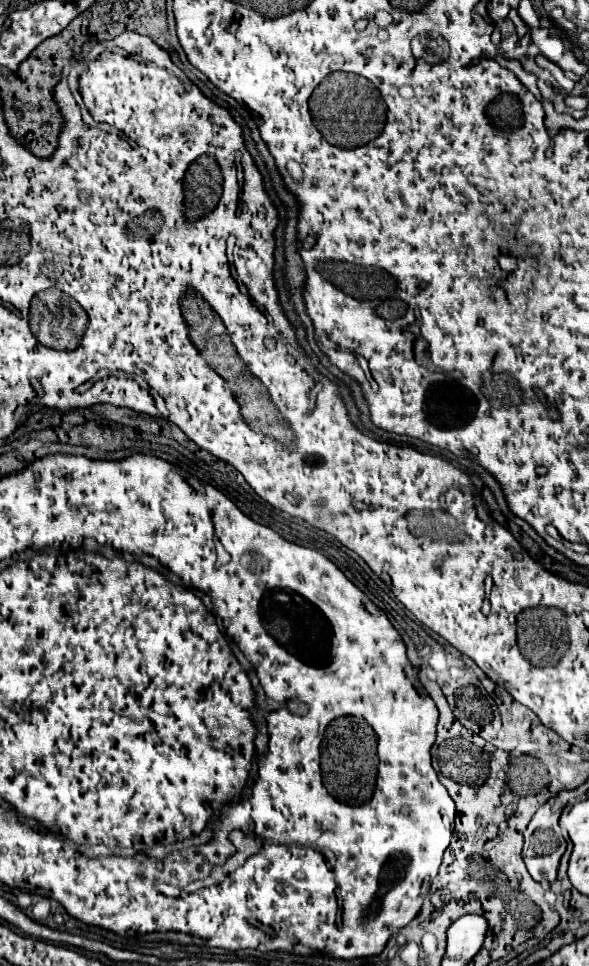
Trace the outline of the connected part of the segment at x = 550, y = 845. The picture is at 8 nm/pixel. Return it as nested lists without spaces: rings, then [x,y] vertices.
[[[544,804],[532,816],[528,828],[524,830],[524,850],[522,858],[536,882],[554,882],[560,858],[566,850],[566,840],[562,838],[558,826],[560,812],[552,804]]]

